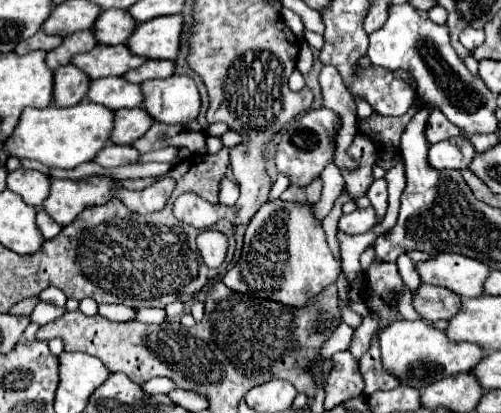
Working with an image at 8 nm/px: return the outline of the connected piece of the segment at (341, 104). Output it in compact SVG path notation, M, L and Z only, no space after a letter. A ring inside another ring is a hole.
M324 67L320 73L320 87L324 95L324 105L342 117L342 129L337 136L335 163L339 169L356 169L358 164L347 153L358 129L356 129L356 105L348 95L344 79L340 79L336 67Z

